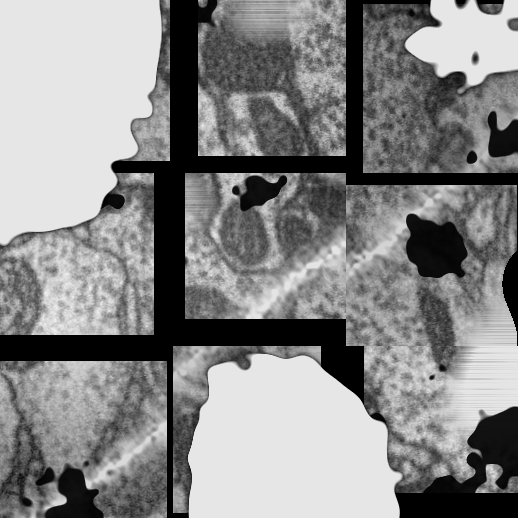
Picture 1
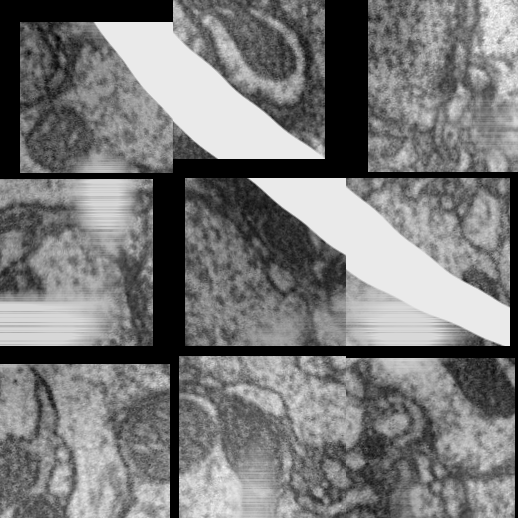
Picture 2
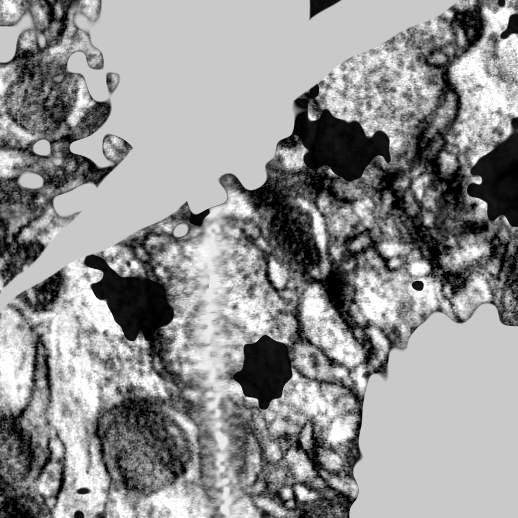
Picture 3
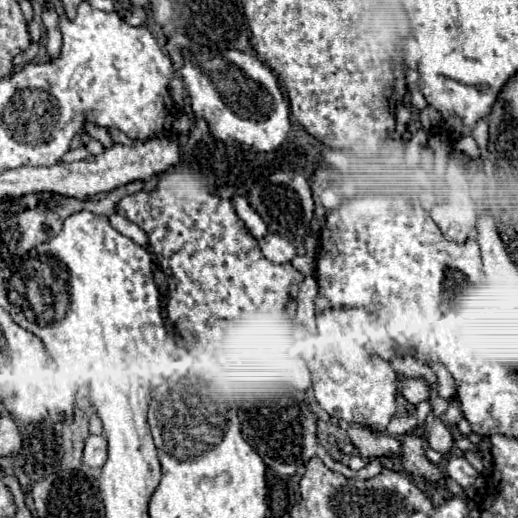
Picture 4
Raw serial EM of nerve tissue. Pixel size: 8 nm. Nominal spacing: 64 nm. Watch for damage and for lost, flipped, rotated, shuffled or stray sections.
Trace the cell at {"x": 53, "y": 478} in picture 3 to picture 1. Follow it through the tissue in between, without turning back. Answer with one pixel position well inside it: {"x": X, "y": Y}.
{"x": 31, "y": 490}

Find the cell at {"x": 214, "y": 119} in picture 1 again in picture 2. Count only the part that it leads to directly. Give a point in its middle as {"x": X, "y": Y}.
{"x": 122, "y": 112}

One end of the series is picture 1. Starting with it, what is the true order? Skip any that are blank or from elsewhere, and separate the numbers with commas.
1, 4, 2, 3

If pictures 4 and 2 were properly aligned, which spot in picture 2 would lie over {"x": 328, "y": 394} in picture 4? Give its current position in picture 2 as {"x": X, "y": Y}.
{"x": 303, "y": 427}

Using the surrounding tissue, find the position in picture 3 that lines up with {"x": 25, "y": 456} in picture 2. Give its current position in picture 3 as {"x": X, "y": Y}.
{"x": 17, "y": 445}

